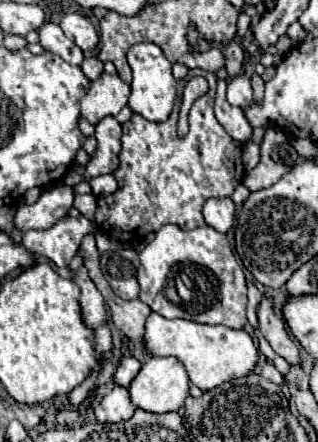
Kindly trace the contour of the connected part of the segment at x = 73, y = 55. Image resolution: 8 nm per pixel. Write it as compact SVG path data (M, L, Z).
M55 23L41 25L39 37L41 37L41 45L45 51L59 55L61 59L65 59L71 65L83 63L83 51L69 37L65 37L65 33L61 31L59 25L55 25Z

